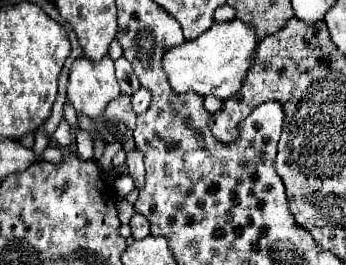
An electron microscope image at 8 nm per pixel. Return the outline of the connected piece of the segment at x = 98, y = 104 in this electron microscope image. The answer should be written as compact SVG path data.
M106 55L100 61L76 59L68 79L68 103L76 113L98 119L106 105L120 97L120 85L114 77L114 61Z

